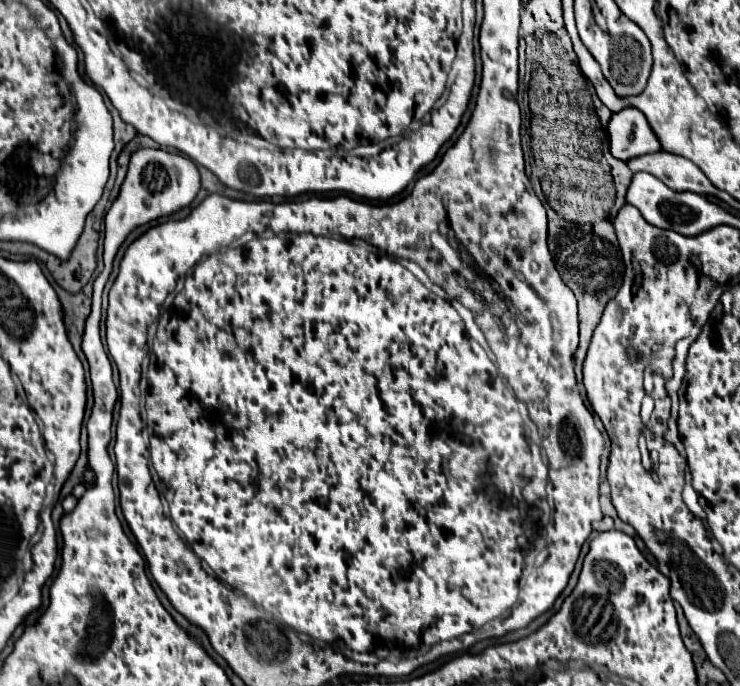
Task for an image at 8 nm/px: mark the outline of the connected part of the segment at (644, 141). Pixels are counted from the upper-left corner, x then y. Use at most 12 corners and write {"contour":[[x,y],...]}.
{"contour":[[637,108],[607,124],[611,156],[623,162],[661,150]]}

